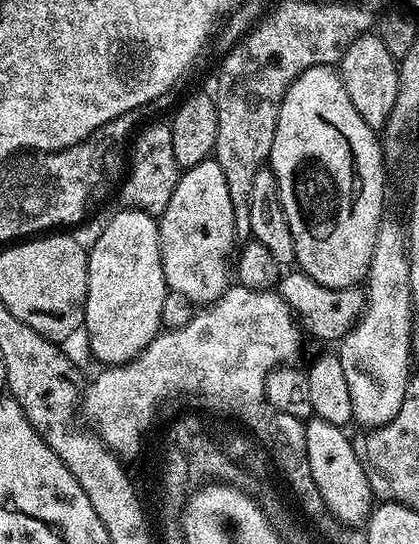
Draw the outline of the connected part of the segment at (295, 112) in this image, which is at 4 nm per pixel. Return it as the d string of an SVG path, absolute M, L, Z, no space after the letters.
M331 66L306 69L292 82L278 113L268 163L278 181L280 204L294 237L295 262L318 285L334 289L365 282L384 215L386 164L377 132L354 109L339 74Z

